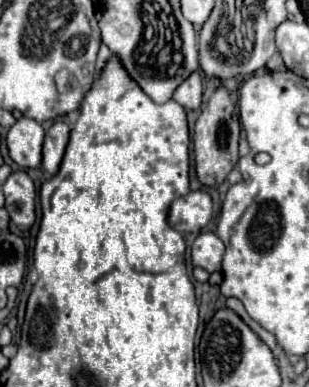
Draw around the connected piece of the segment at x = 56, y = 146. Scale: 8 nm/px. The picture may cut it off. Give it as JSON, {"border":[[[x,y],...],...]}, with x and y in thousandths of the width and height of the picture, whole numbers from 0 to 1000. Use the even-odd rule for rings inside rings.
{"border":[[[178,313],[172,328],[152,339],[146,349],[146,370],[139,370],[139,437],[165,452],[178,452],[191,442],[191,426],[204,416],[210,401],[210,380],[223,370],[223,323],[217,318],[191,318]]]}

